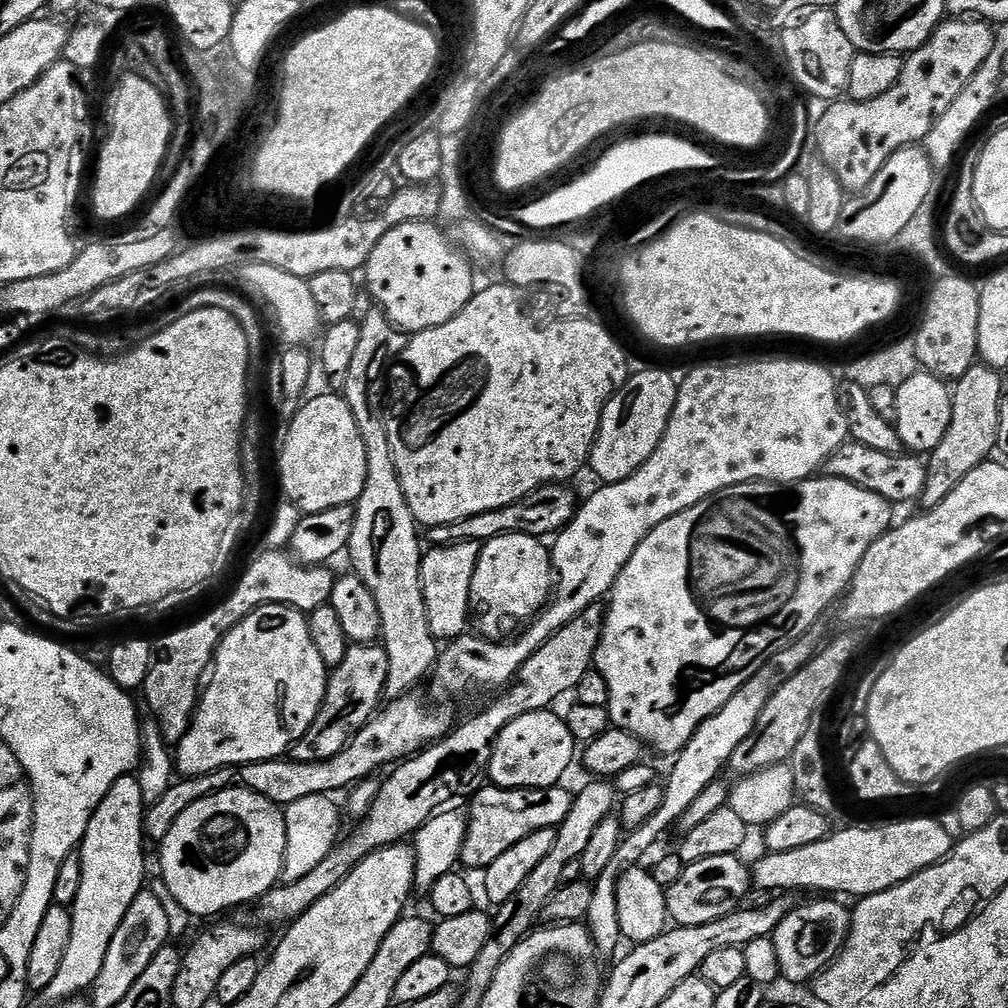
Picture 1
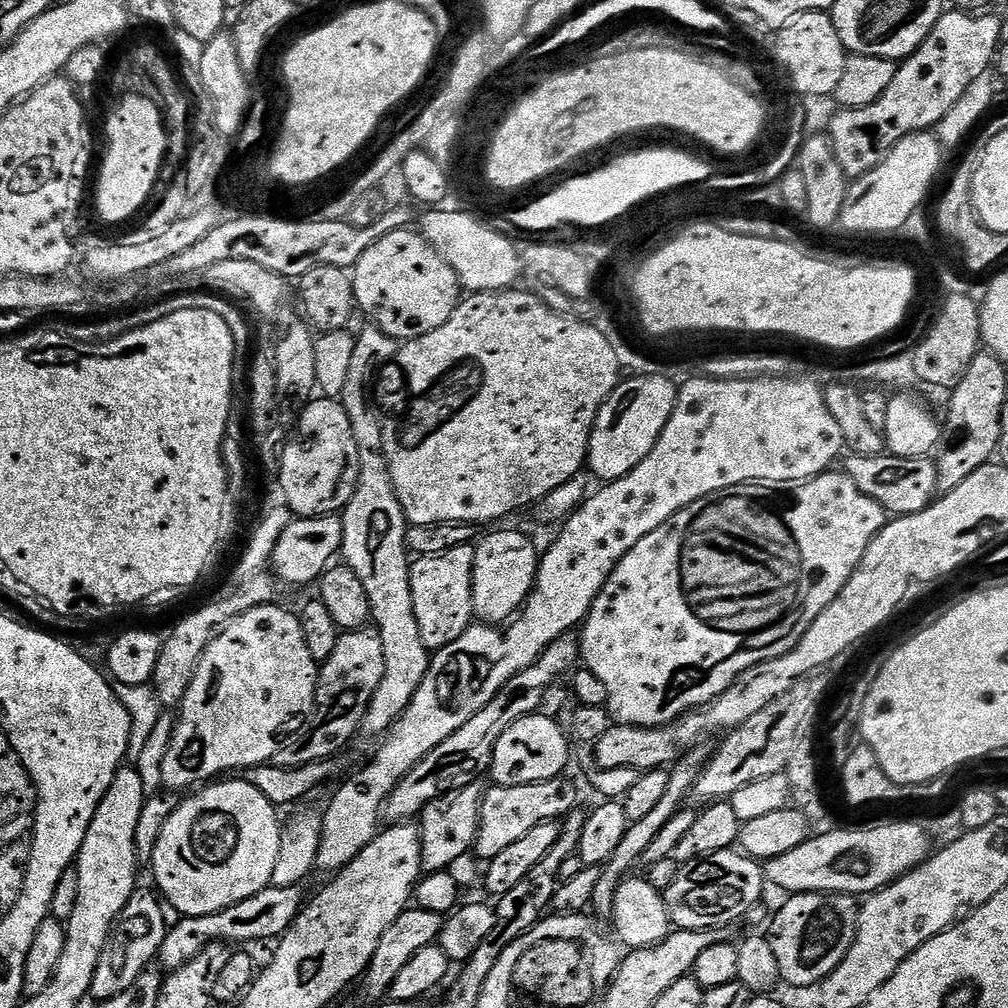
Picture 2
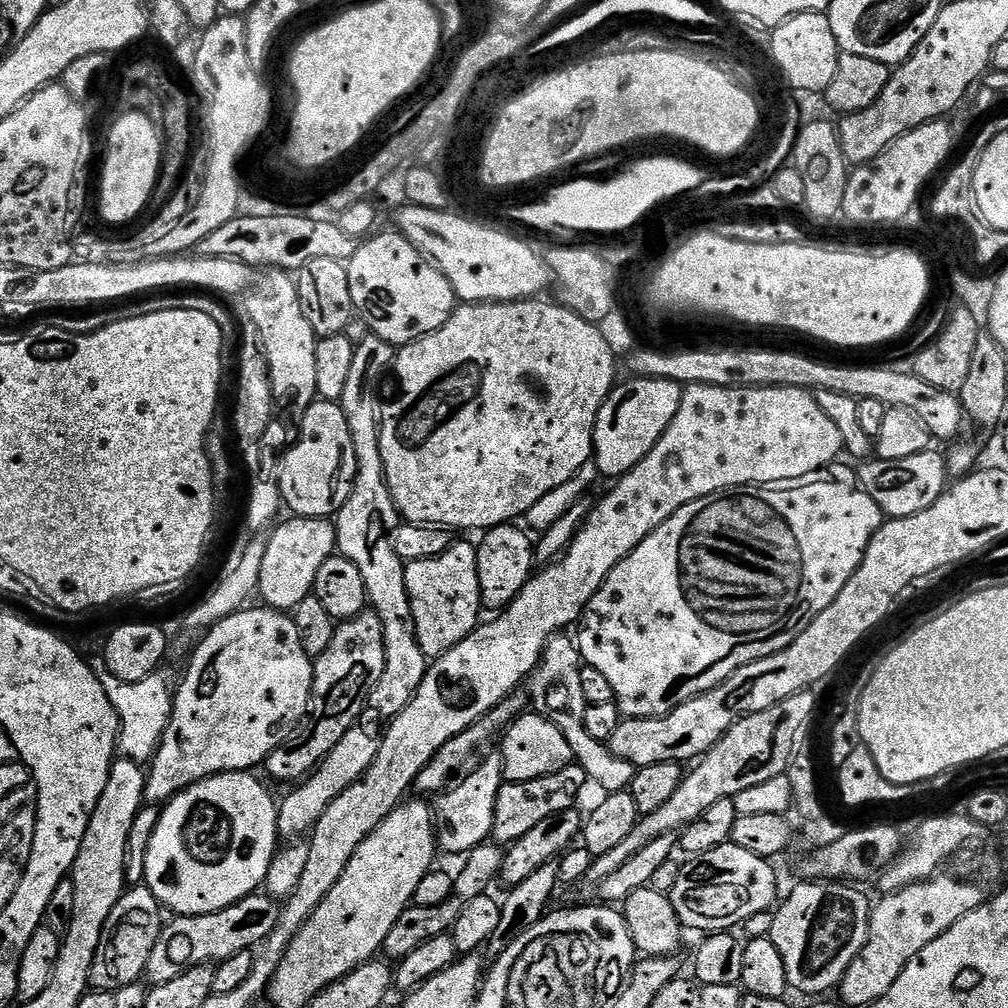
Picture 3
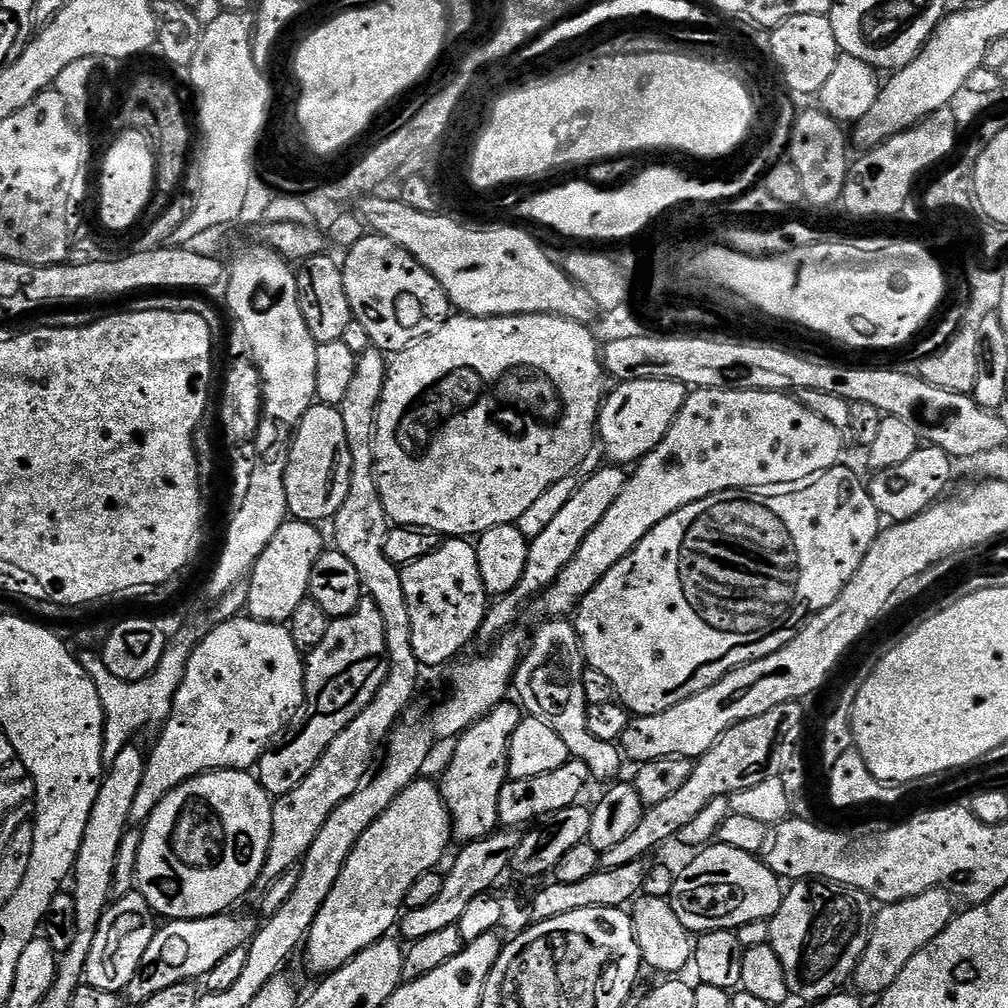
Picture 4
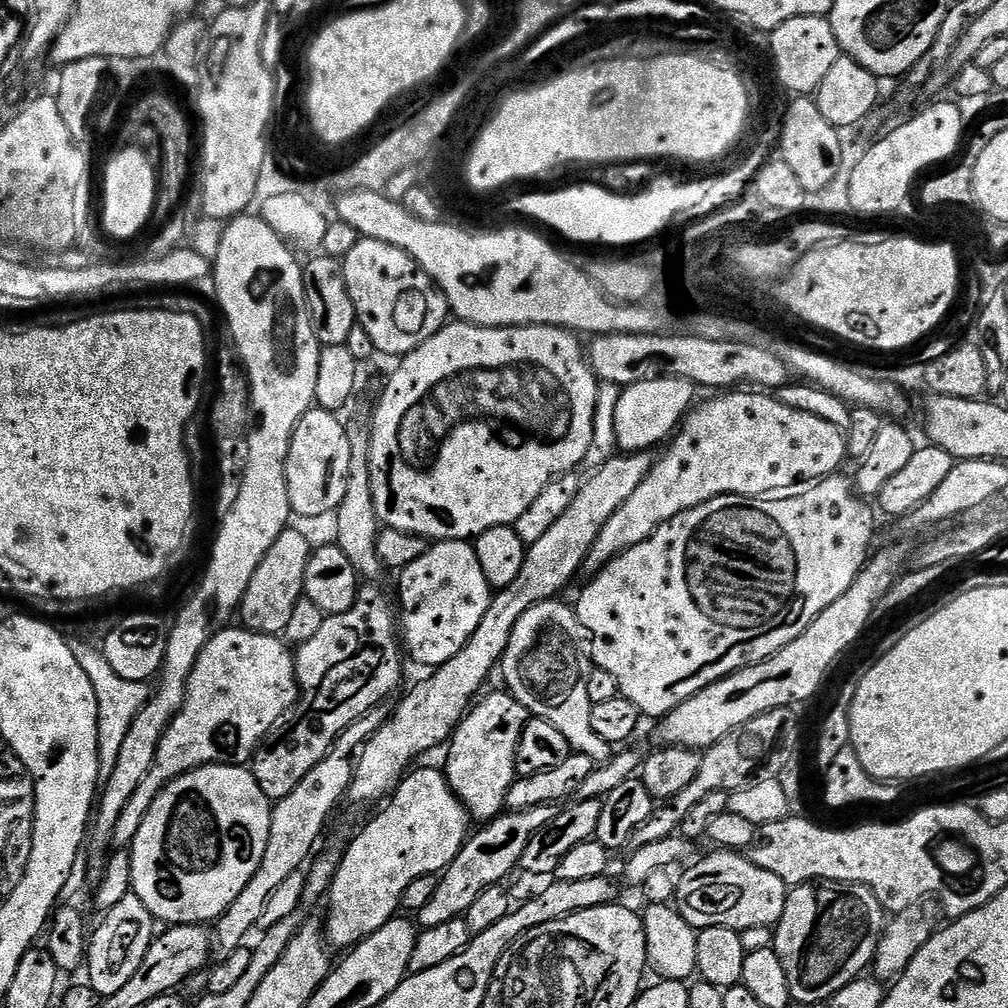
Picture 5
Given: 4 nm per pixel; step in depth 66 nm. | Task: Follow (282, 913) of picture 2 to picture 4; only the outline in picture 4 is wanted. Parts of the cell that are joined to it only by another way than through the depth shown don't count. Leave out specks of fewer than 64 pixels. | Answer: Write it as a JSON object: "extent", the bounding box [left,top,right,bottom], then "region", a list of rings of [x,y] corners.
{"extent":[126,916,261,1006],"region":[[[203,916],[197,920],[170,920],[157,927],[146,954],[142,954],[140,969],[130,978],[126,989],[126,1000],[129,1005],[142,1006],[154,994],[166,990],[166,986],[178,986],[199,981],[230,954],[230,950],[245,947],[260,930],[261,921],[252,916]]]}

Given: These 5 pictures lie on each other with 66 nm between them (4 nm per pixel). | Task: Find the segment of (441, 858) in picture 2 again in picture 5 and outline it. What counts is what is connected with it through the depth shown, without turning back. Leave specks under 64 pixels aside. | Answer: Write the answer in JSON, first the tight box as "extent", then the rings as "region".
{"extent":[447,690,530,822],"region":[[[501,690],[486,696],[468,709],[467,716],[460,721],[447,745],[448,785],[464,804],[469,817],[473,821],[480,820],[479,822],[494,820],[505,811],[506,794],[518,778],[516,775],[518,742],[530,719],[528,709],[522,706],[522,702],[515,700],[511,692]]]}

